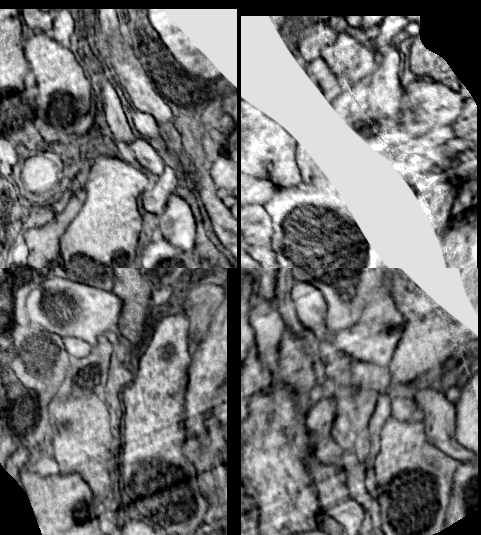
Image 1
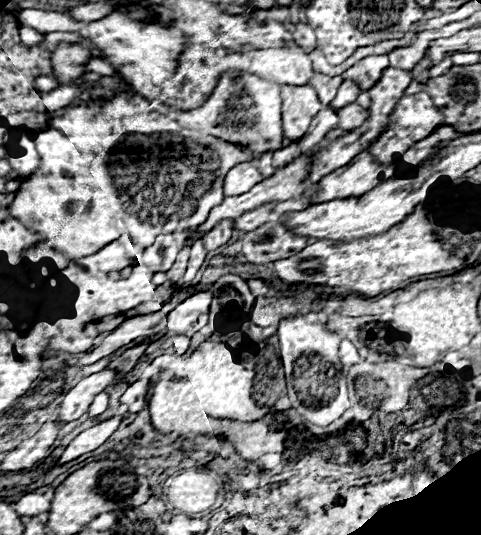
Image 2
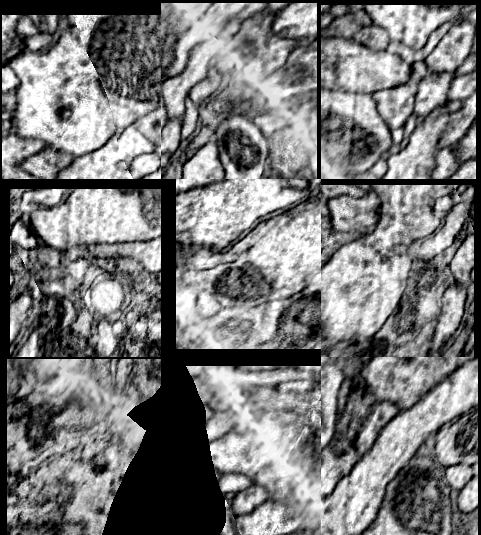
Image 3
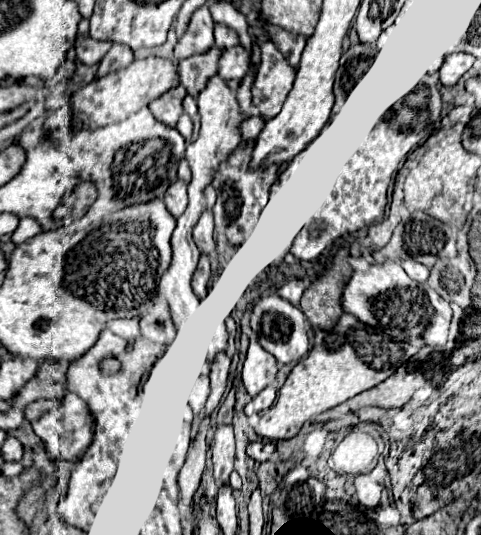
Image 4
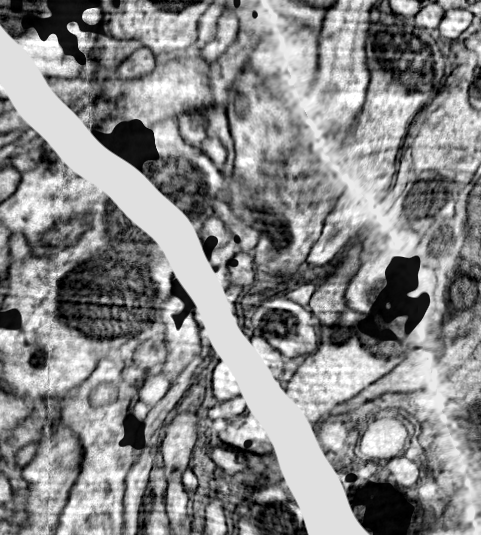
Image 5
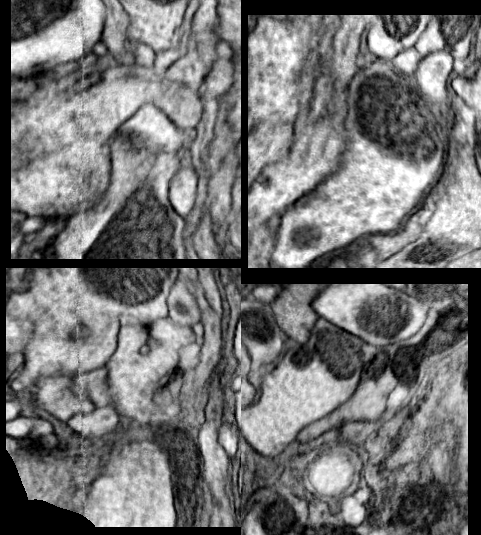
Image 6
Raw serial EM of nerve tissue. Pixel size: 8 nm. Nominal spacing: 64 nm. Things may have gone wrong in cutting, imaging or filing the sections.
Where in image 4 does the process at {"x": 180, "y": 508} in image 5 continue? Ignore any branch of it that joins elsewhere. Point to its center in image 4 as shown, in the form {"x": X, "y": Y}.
{"x": 226, "y": 505}

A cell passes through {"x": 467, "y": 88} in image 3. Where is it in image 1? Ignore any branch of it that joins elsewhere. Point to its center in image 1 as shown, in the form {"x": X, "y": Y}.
{"x": 320, "y": 417}

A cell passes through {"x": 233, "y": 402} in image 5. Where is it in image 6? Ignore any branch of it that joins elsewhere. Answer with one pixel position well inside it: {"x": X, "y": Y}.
{"x": 243, "y": 395}

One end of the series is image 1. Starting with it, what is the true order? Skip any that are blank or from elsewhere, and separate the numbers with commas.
1, 6, 2, 3, 4, 5

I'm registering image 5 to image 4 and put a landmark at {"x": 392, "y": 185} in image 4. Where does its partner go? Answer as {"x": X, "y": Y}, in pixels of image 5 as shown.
{"x": 401, "y": 151}

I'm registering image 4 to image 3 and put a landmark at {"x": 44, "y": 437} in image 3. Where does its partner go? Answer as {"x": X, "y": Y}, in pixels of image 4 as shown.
{"x": 445, "y": 376}

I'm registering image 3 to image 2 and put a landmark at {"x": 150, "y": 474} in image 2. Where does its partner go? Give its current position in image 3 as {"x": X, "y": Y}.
{"x": 70, "y": 294}

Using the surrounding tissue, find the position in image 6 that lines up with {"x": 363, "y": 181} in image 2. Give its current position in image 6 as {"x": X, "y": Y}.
{"x": 278, "y": 132}

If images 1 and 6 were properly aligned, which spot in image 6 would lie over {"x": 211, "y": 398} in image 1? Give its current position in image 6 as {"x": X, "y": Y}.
{"x": 283, "y": 172}

